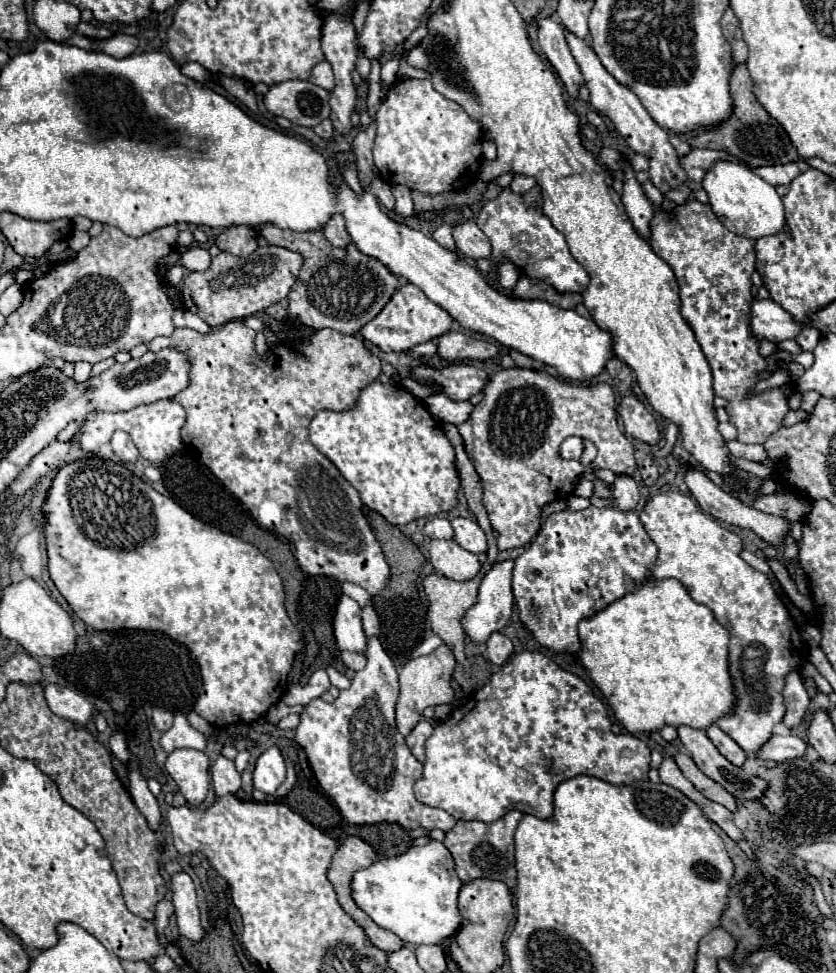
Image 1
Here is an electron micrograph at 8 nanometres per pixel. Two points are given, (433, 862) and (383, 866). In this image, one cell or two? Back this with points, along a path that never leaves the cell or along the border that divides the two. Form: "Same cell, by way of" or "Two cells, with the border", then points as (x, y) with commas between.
Same cell, by way of (409, 870)

